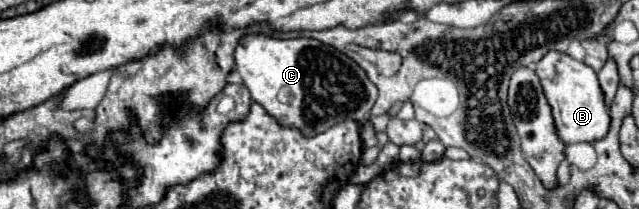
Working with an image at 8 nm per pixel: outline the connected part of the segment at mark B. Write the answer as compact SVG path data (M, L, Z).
M550 50L544 54L544 58L540 62L534 64L534 72L540 76L544 94L548 98L548 104L552 106L556 130L566 144L596 142L608 134L610 110L606 106L604 92L600 88L598 76L590 66L570 58L564 52Z

